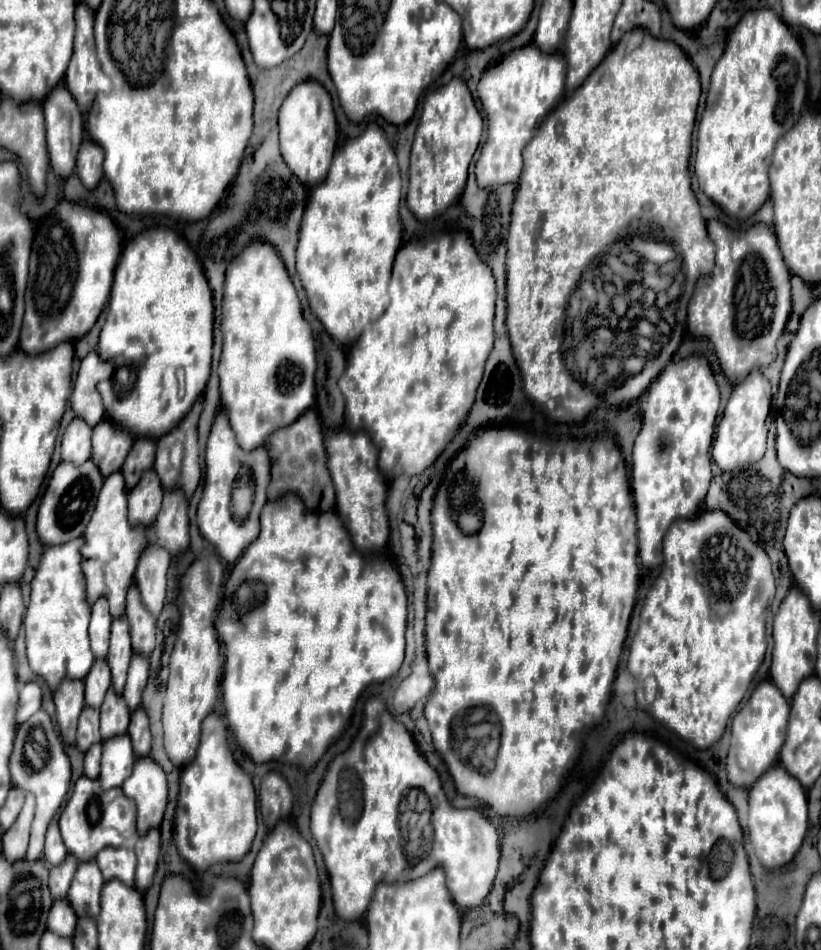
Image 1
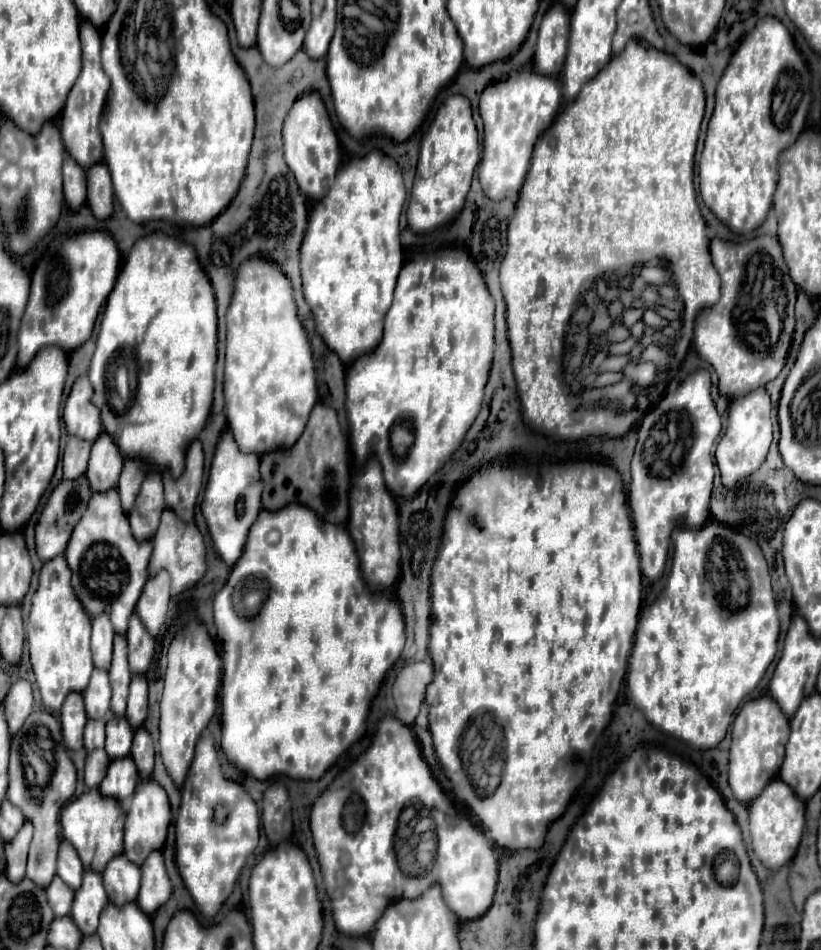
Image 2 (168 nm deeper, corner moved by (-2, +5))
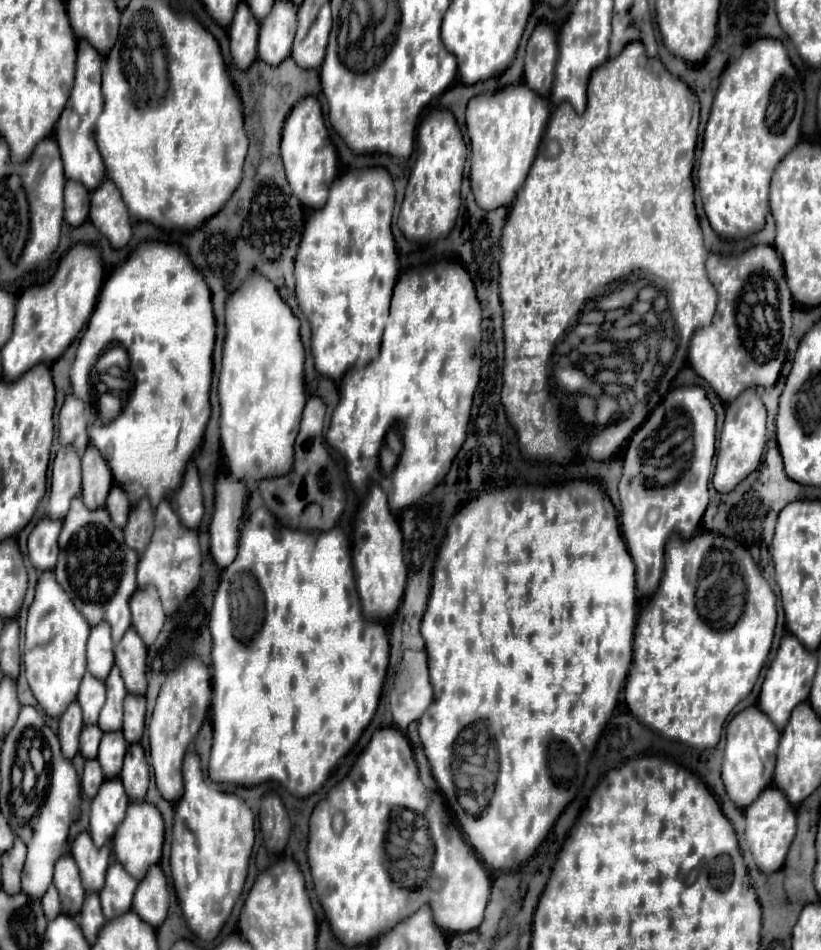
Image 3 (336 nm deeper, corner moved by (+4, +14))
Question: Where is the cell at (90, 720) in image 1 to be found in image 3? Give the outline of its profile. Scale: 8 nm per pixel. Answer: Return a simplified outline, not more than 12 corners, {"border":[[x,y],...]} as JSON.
{"border":[[84,726],[80,752],[84,760],[96,758],[102,730]]}

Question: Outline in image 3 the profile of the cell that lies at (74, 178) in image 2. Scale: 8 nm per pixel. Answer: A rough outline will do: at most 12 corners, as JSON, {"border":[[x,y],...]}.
{"border":[[66,182],[64,220],[80,226],[88,220],[90,192]]}

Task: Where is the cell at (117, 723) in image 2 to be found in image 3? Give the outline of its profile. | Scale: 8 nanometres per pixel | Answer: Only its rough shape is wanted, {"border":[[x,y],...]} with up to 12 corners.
{"border":[[122,732],[104,734],[98,762],[106,780],[120,774],[128,744]]}

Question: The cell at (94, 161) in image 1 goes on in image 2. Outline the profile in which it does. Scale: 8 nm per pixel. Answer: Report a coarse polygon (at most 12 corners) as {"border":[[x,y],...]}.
{"border":[[100,161],[88,167],[88,205],[98,219],[112,215],[112,183]]}

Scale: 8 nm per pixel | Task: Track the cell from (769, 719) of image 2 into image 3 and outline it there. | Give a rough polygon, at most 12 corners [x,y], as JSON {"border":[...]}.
{"border":[[750,706],[726,728],[722,782],[748,808],[772,782],[780,732]]}

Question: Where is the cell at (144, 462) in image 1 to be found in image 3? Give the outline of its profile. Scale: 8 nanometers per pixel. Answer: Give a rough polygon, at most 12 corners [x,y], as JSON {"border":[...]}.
{"border":[[110,490],[106,510],[118,528],[126,526],[130,502],[124,490]]}

